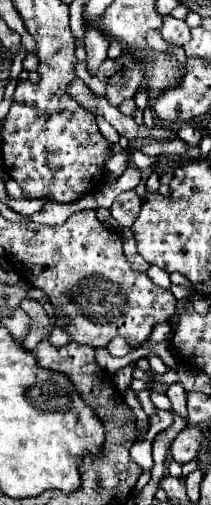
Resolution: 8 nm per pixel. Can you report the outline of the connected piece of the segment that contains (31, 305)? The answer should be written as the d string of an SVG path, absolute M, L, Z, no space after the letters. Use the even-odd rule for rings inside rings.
M26 298L26 300L20 304L20 308L30 316L28 334L20 340L20 344L22 344L22 348L26 348L26 350L34 350L36 344L42 340L44 334L46 334L46 338L48 338L48 334L50 334L50 320L48 320L44 308L42 308L36 300Z

